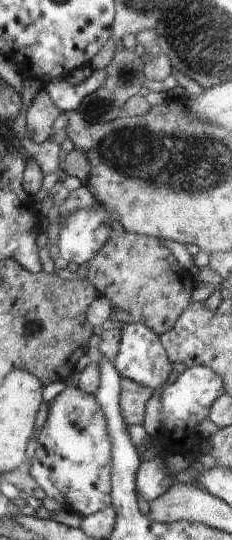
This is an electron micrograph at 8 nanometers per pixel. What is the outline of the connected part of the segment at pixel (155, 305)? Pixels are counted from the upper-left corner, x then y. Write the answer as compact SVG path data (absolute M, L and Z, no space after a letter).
M113 230L105 246L88 263L89 269L85 278L99 295L111 301L110 319L115 322L141 323L155 331L155 334L162 335L173 328L180 314L192 302L191 293L197 284L193 274L178 263L174 254L158 238L127 232L123 236L117 236Z

